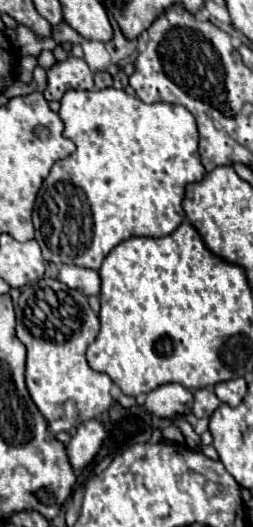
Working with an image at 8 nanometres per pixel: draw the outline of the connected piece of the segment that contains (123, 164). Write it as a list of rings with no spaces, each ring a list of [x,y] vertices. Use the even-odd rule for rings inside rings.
[[[105,88],[105,90],[91,90],[91,92],[83,92],[83,90],[69,90],[65,92],[65,96],[61,98],[61,108],[59,108],[59,118],[65,124],[63,136],[69,138],[71,142],[75,142],[77,150],[55,162],[55,166],[51,168],[51,174],[45,178],[37,200],[35,200],[35,210],[33,210],[33,224],[35,224],[35,240],[41,246],[43,258],[47,262],[53,264],[75,264],[81,268],[91,268],[91,270],[99,270],[103,258],[123,240],[133,238],[133,236],[151,236],[151,238],[161,238],[171,234],[183,220],[185,220],[185,212],[181,208],[183,196],[185,196],[185,186],[189,182],[199,182],[205,176],[205,168],[201,164],[199,158],[199,132],[197,132],[197,124],[193,114],[185,108],[185,106],[175,106],[175,104],[163,104],[163,102],[155,102],[155,104],[145,104],[135,96],[125,94],[123,90],[115,90],[115,88]]]

